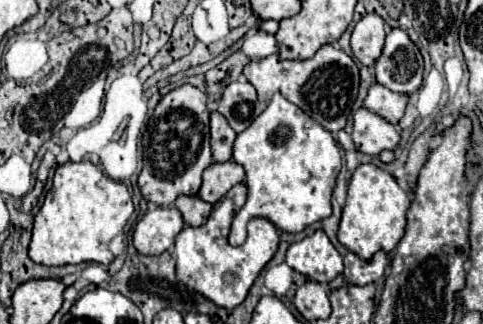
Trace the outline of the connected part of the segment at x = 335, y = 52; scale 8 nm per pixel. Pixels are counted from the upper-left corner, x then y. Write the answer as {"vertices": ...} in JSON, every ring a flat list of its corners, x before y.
{"vertices":[[330,44,322,46,308,60,280,60,278,54,272,54,262,60,252,60,244,68,244,76,256,88,260,102,270,102,272,96,280,92,332,134,346,126,352,104,358,96,358,80,360,80,354,60,346,52]]}

